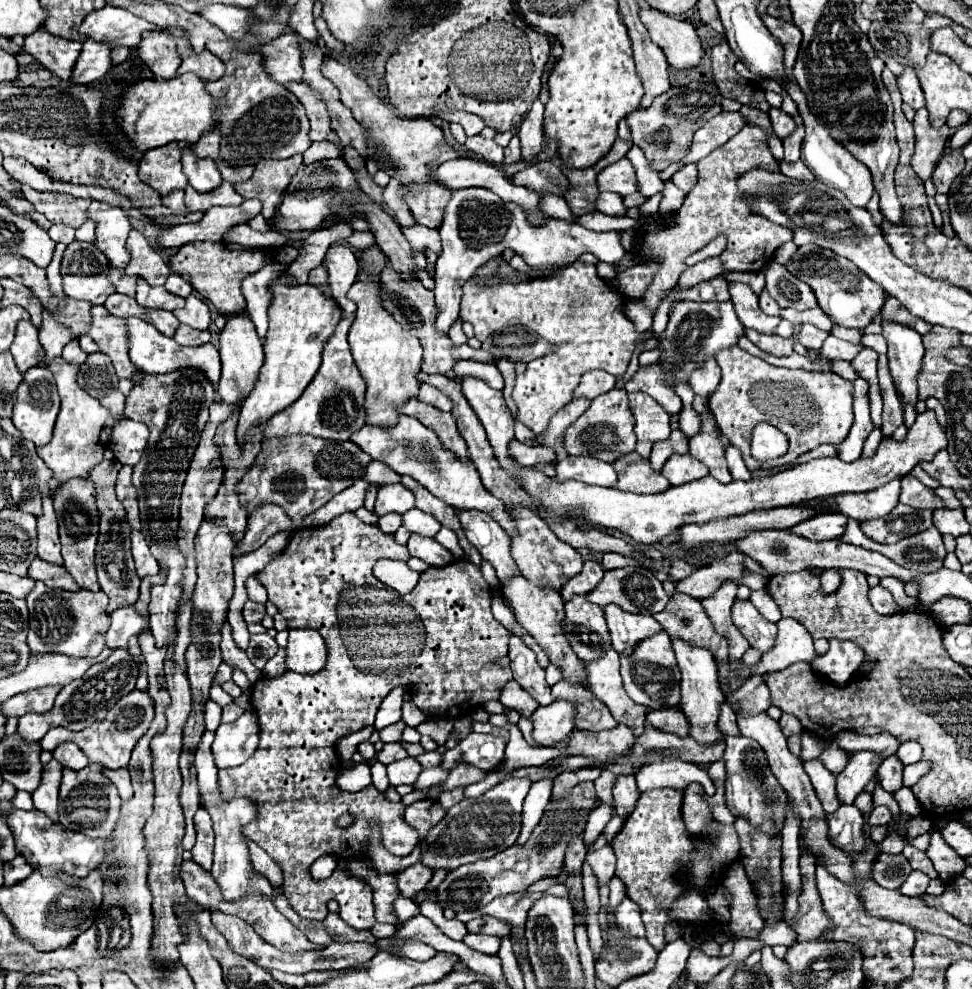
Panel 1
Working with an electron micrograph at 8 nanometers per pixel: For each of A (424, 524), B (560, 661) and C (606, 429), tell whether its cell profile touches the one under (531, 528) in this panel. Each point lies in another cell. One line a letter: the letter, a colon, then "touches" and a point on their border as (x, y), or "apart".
A: apart
B: touches (538, 585)
C: apart

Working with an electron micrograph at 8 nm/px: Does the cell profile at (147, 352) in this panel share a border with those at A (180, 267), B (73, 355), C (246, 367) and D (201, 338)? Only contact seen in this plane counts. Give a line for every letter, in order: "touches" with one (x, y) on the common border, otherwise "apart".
A: apart
B: apart
C: touches (220, 369)
D: touches (188, 345)

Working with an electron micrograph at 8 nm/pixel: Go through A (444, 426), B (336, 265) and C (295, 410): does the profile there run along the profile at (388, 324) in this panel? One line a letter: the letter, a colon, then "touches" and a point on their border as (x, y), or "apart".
A: touches (404, 403)
B: touches (351, 286)
C: touches (357, 369)

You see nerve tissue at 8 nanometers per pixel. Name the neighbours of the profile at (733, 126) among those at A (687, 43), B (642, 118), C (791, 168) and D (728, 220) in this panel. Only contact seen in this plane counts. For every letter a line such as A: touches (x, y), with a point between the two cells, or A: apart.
A: apart
B: touches (691, 142)
C: apart
D: touches (723, 144)

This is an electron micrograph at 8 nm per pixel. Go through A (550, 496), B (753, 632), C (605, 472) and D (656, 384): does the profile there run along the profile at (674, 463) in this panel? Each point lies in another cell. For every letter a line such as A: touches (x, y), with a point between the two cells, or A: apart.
A: touches (689, 481)
B: apart
C: apart
D: apart

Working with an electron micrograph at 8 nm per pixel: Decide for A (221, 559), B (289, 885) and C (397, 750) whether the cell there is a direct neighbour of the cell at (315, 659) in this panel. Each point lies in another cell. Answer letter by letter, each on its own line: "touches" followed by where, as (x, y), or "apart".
A: apart
B: touches (325, 645)
C: apart

